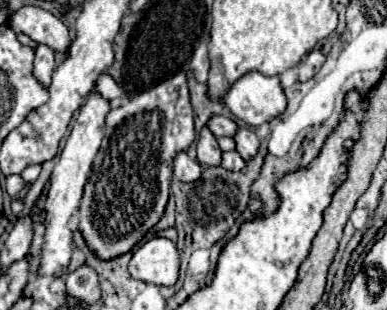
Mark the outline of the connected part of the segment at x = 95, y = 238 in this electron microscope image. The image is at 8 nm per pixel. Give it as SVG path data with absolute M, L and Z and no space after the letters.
M179 72L173 78L147 90L143 98L141 96L131 98L127 104L109 110L109 114L105 116L105 136L93 160L93 168L85 184L85 194L79 206L79 232L83 234L89 250L99 260L113 260L117 256L127 254L161 220L169 200L173 158L177 152L187 150L193 144L193 140L195 140L193 110L189 102L185 72Z

